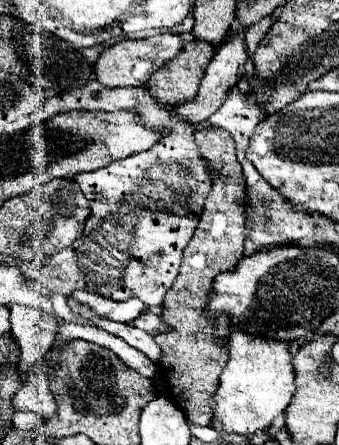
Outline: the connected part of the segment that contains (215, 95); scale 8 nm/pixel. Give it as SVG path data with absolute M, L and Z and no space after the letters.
M230 33L226 37L226 41L220 45L220 49L216 51L216 55L212 57L208 69L204 71L202 75L202 81L200 81L200 87L198 87L198 95L194 101L184 101L184 103L178 103L174 107L168 109L168 113L176 119L182 119L186 123L192 123L192 125L198 125L198 123L204 123L210 113L214 113L214 109L218 109L218 105L222 105L222 101L226 99L228 91L244 77L246 73L246 51L244 51L244 37L236 35L236 33Z

